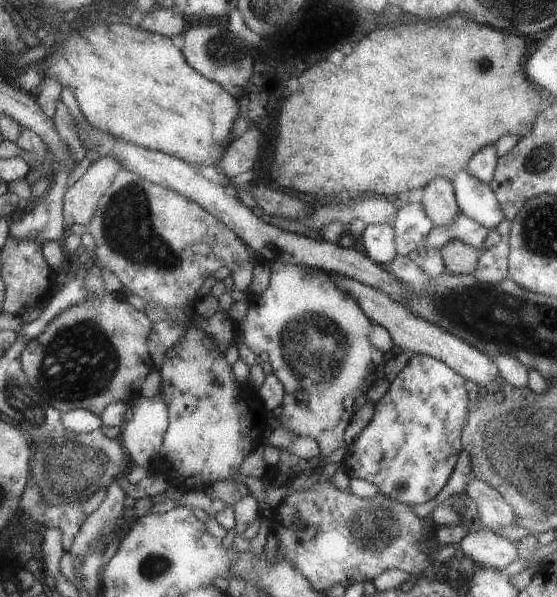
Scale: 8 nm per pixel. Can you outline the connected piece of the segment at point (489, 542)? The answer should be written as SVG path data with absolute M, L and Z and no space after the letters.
M485 529L467 533L455 547L458 555L469 557L483 567L503 571L511 561L517 558L516 545Z

